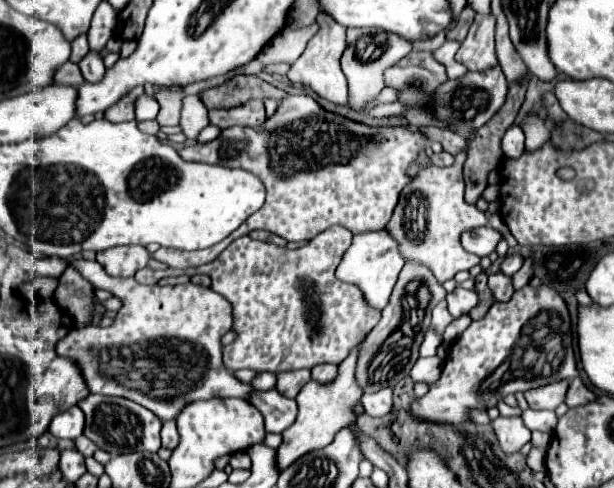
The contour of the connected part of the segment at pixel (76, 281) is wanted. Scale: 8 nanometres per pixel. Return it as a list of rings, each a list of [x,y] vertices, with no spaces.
[[[71,266],[59,278],[55,300],[67,310],[77,326],[89,326],[89,302],[93,302],[93,286],[81,278]]]

